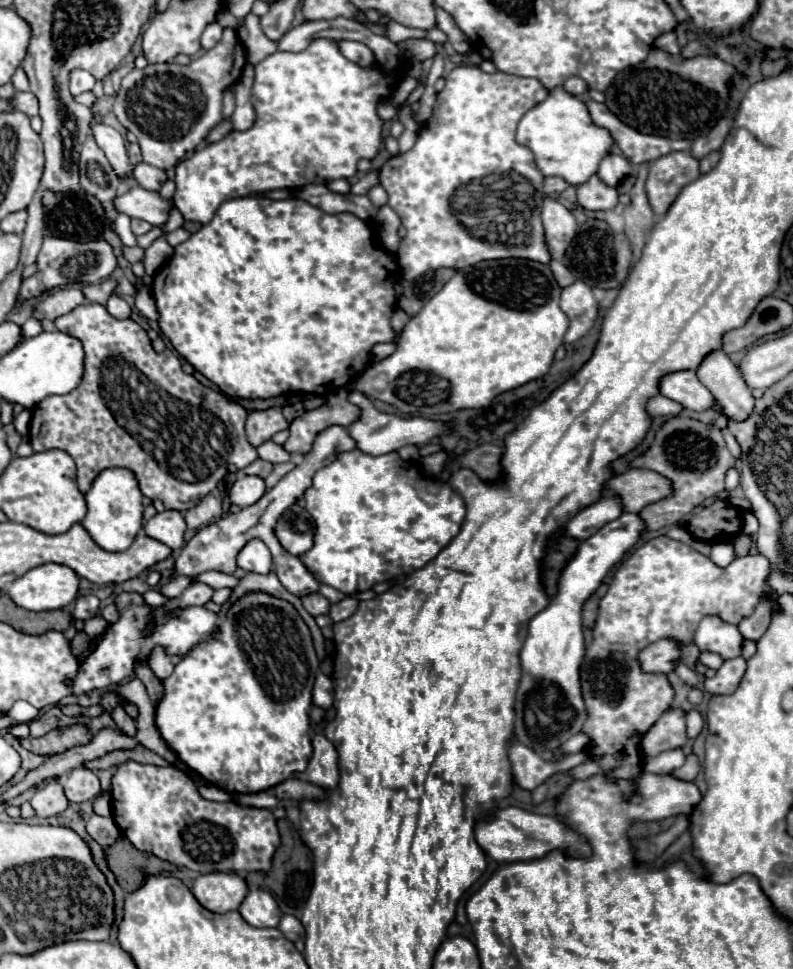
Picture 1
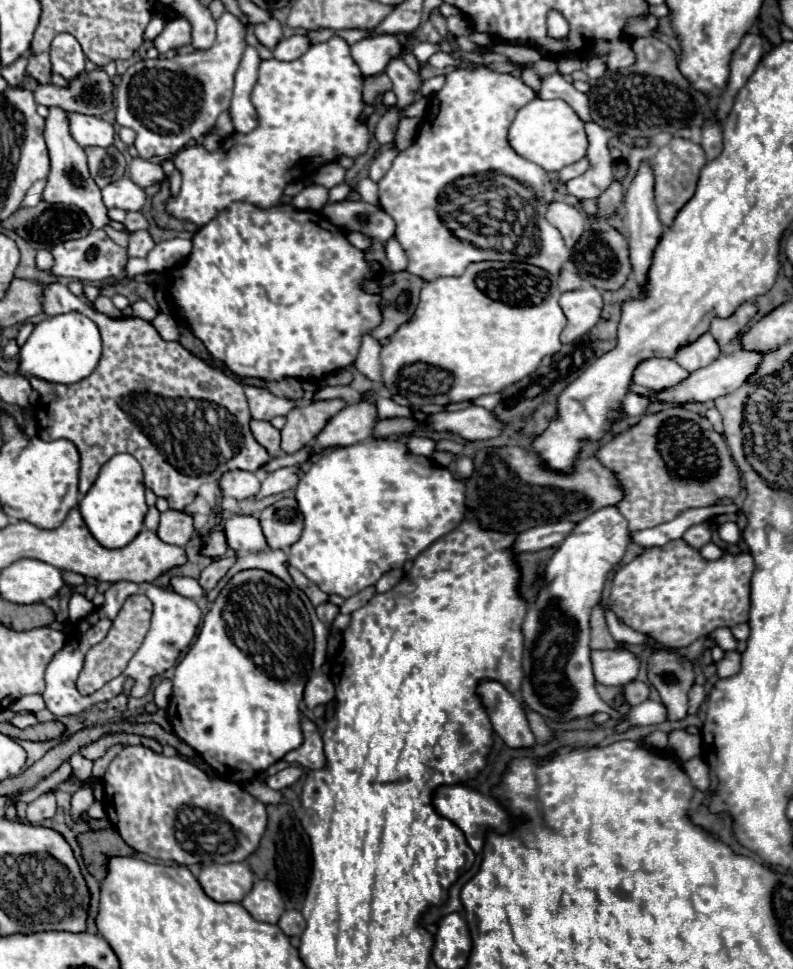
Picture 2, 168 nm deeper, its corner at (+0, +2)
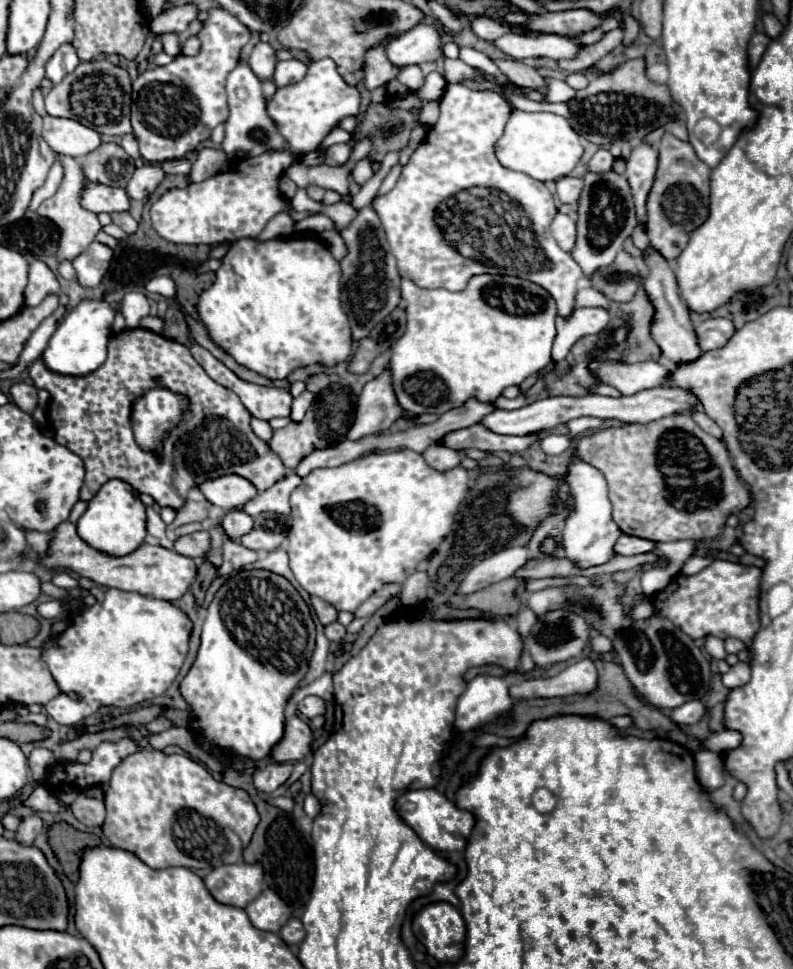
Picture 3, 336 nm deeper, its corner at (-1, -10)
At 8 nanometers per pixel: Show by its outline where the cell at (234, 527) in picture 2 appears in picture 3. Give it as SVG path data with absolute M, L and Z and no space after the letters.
M229 510L223 518L223 530L231 540L241 540L241 536L253 530L253 520L241 510Z

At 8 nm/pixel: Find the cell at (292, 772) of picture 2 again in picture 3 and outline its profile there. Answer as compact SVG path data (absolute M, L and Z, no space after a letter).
M267 764L265 768L253 772L253 776L251 776L253 786L259 792L271 794L289 780L291 772L293 772L293 764Z

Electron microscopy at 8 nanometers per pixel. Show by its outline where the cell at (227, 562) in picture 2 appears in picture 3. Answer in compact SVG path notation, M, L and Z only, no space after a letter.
M225 536L223 542L223 564L217 570L217 576L231 576L237 574L239 570L243 570L245 566L253 564L257 560L257 552L245 548L239 542L233 542Z

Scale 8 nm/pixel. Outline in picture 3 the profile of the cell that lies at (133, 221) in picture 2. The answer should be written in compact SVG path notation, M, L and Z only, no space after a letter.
M129 212L111 214L111 218L113 218L113 222L115 222L119 228L123 228L127 234L135 234L135 232L137 232L137 228L139 228L139 224L133 220L133 216L131 216Z

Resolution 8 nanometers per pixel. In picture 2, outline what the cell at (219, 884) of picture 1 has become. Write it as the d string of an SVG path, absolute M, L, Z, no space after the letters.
M246 862L210 864L200 872L198 882L216 902L242 902L254 884L254 872Z

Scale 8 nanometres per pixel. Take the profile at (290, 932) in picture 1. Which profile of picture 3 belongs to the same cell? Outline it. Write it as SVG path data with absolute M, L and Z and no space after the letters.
M291 918L279 932L279 936L287 942L287 944L301 944L305 938L305 928L301 924L299 918Z

